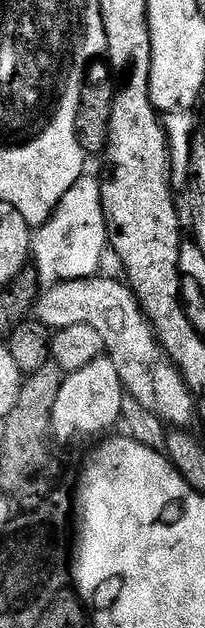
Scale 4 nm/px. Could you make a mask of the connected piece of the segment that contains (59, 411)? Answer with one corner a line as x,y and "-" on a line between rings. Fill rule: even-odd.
98,356
85,370
66,373
61,391
57,393
57,402
51,411
51,430
56,441
75,440
78,436
95,436
106,428
120,423
122,402
125,393
121,374
110,356

